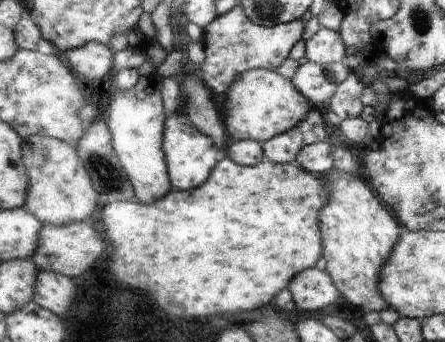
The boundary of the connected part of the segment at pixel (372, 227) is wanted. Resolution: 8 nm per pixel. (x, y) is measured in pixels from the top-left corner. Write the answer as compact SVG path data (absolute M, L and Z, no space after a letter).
M332 169L329 176L331 186L335 188L334 197L322 213L323 238L327 238L327 246L323 250L324 268L334 279L339 293L353 306L359 307L364 313L387 310L390 304L382 294L380 284L384 267L394 252L393 248L401 240L399 224L387 212L381 200L373 196L367 184L361 182L355 174Z

